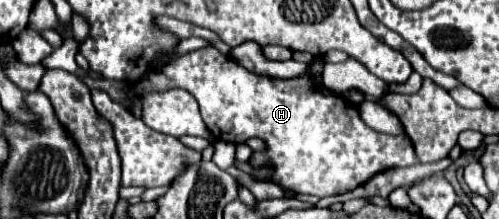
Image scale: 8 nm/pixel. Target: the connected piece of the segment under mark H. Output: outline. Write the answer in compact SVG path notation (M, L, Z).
M203 47L167 65L153 65L153 69L135 83L135 91L151 93L177 87L189 91L197 99L201 117L215 139L231 143L245 143L249 137L263 139L267 151L253 152L250 165L273 169L269 181L293 193L317 197L341 195L367 183L381 171L417 165L419 159L405 133L379 133L365 125L359 107L351 101L321 91L319 77L323 75L323 67L325 61L319 59L309 63L309 75L275 79L255 75L215 47Z

